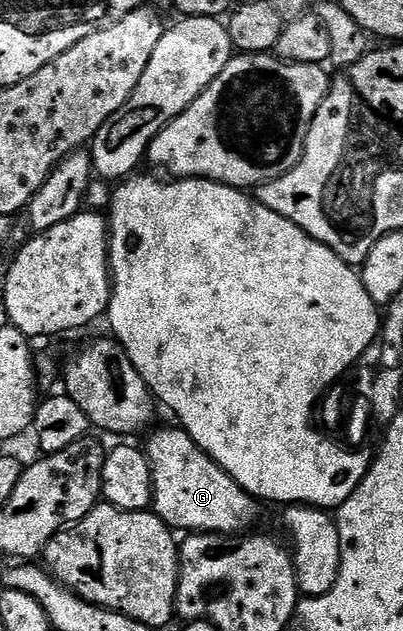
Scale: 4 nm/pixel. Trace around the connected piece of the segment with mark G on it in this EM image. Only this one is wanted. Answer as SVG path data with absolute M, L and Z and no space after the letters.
M174 427L163 428L160 432L152 431L146 437L148 440L147 444L145 443L145 451L153 478L151 498L155 515L163 519L168 528L172 530L184 528L184 533L187 534L198 534L200 532L214 532L216 534L246 533L250 529L247 527L259 516L260 505L255 497L250 496L212 456L203 452L188 432L184 432L182 427Z

